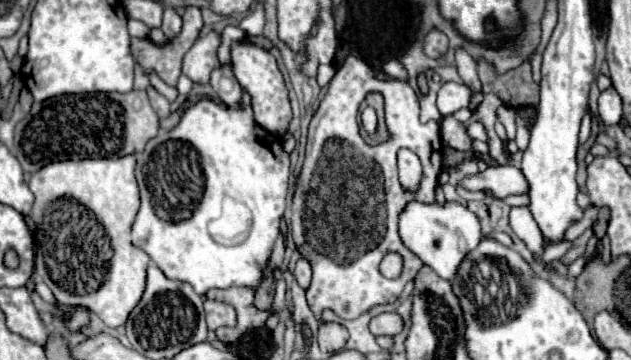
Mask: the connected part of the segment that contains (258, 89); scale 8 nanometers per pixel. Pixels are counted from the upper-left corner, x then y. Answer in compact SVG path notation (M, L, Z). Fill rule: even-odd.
M236 42L232 46L232 68L242 88L246 88L252 96L252 108L256 122L266 128L274 136L284 136L292 118L292 108L288 102L288 90L284 86L284 78L276 66L276 60L272 54L268 54L264 48L258 48L250 42Z

